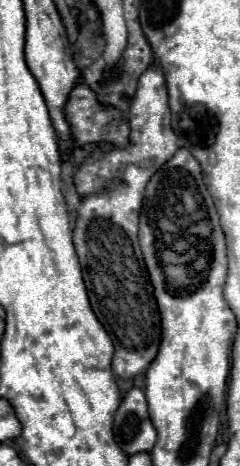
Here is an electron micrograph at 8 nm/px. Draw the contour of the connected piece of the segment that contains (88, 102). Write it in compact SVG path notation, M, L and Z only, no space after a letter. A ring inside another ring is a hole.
M78 84L68 102L66 102L66 118L68 124L72 126L72 138L74 142L80 144L94 144L94 142L112 142L116 146L126 146L128 144L128 122L124 120L122 112L114 106L108 104L100 104L96 100L96 94L86 86L86 84Z

